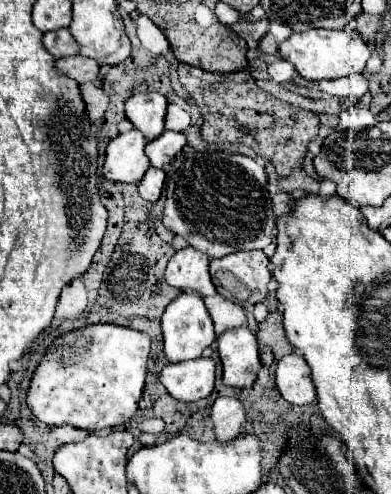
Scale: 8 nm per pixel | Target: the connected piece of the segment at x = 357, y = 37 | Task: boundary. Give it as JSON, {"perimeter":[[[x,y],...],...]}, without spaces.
{"perimeter":[[[311,28],[311,30],[301,32],[301,34],[297,34],[297,32],[291,34],[279,46],[279,52],[309,82],[335,80],[335,78],[363,72],[367,66],[367,60],[371,56],[369,46],[359,32],[349,34],[345,30],[323,30],[323,28]]]}

